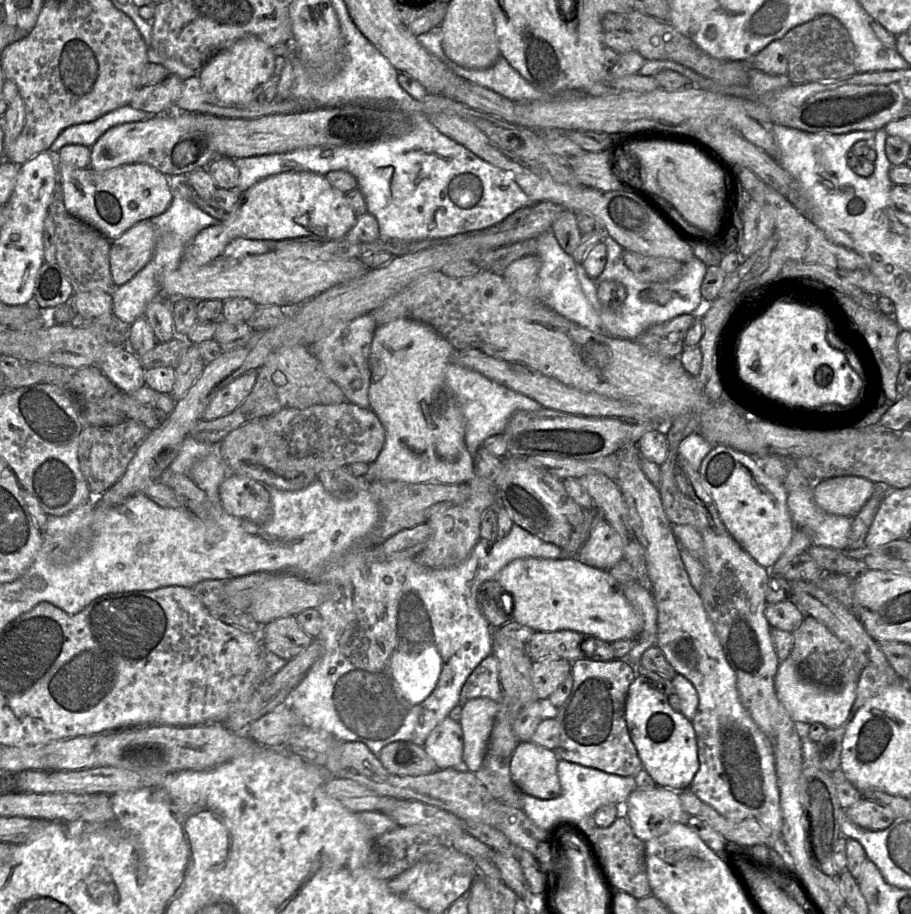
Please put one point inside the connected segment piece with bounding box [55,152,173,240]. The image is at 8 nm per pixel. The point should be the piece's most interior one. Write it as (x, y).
(111, 201)

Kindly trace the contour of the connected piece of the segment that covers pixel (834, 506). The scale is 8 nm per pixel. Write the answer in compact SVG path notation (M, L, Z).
M838 476L816 482L814 500L829 514L854 517L876 493L877 485L858 476Z

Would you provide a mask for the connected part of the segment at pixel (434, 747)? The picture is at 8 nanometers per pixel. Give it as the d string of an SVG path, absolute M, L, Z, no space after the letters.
M445 718L431 731L423 748L436 763L438 770L454 769L463 761L463 732L460 723Z

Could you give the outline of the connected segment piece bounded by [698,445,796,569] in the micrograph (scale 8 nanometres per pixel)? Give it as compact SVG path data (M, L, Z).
M724 445L713 447L698 473L727 533L759 565L770 569L787 549L796 529L787 506L784 484L768 476L751 455Z

